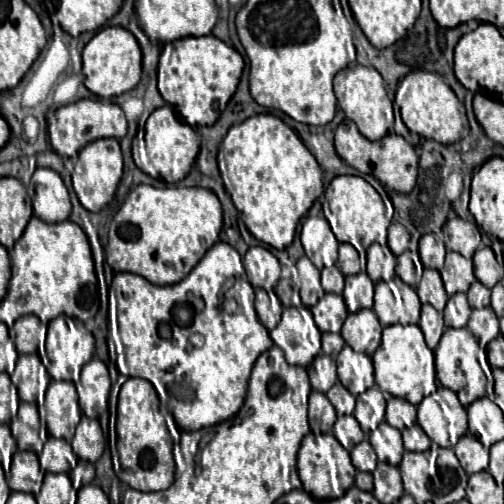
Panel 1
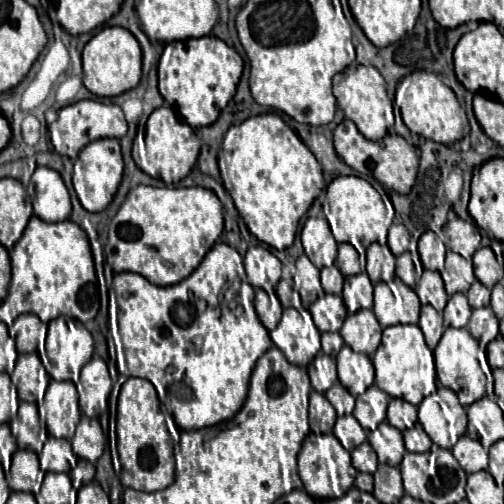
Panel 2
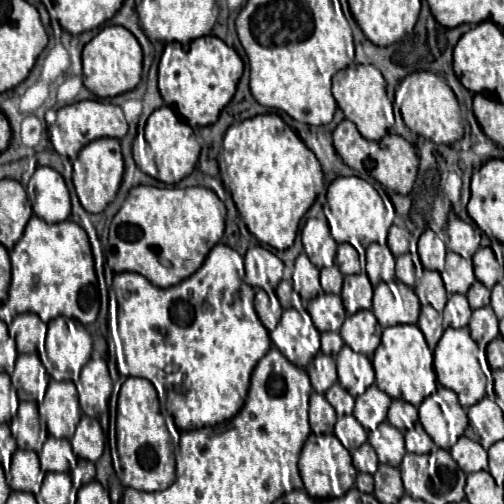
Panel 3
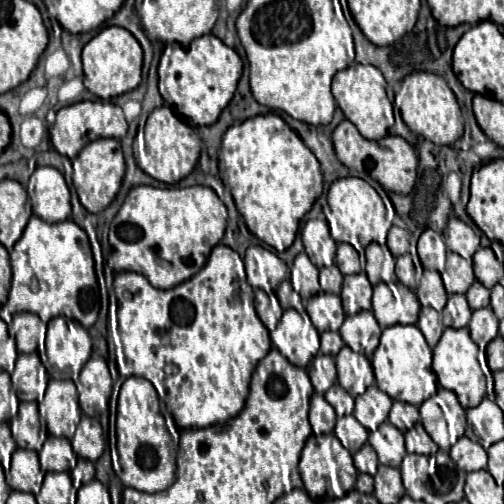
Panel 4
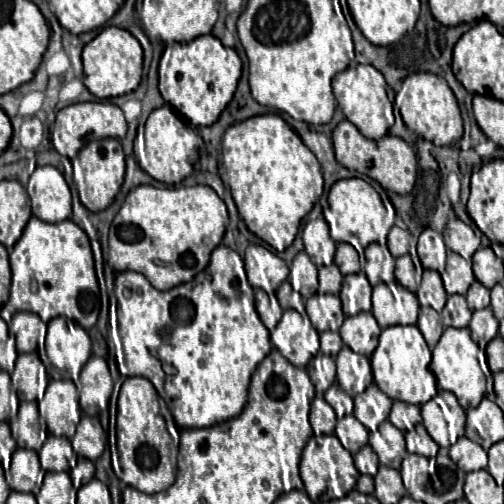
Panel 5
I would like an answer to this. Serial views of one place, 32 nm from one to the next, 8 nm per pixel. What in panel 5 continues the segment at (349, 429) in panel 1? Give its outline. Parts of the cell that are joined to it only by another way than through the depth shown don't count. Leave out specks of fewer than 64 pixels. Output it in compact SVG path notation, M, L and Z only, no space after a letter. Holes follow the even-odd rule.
M344 416L338 420L336 436L350 454L356 454L368 442L368 430L354 416Z

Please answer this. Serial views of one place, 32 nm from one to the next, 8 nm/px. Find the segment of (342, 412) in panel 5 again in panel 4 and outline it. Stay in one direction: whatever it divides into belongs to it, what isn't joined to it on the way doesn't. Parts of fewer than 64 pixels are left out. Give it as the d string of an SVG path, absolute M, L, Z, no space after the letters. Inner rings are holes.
M334 384L334 386L324 394L324 398L330 402L330 406L336 410L338 416L352 414L352 410L354 410L354 398L352 398L340 384Z

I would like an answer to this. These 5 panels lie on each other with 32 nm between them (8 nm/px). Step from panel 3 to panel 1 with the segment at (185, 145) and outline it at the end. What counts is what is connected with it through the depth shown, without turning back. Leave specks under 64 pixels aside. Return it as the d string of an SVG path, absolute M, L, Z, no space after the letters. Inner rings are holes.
M162 106L150 114L146 120L144 136L135 136L132 143L132 157L136 166L152 176L160 178L168 184L180 182L196 162L200 150L200 136L170 106Z

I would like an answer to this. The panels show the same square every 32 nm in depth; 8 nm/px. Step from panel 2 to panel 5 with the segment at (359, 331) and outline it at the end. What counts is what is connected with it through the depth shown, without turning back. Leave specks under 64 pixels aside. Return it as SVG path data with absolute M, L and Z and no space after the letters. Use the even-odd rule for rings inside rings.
M360 312L356 316L348 316L340 328L340 336L344 334L344 344L350 346L354 352L364 356L372 356L378 346L380 326L372 312Z

